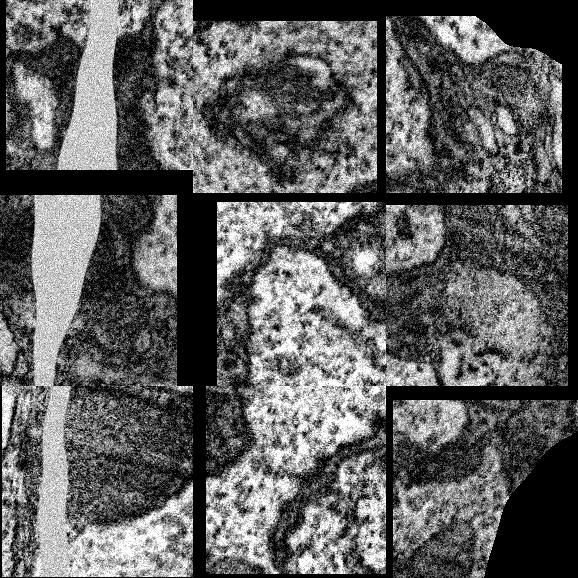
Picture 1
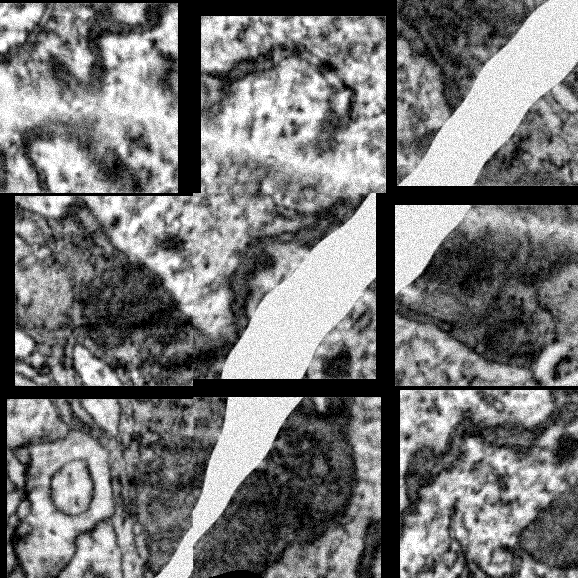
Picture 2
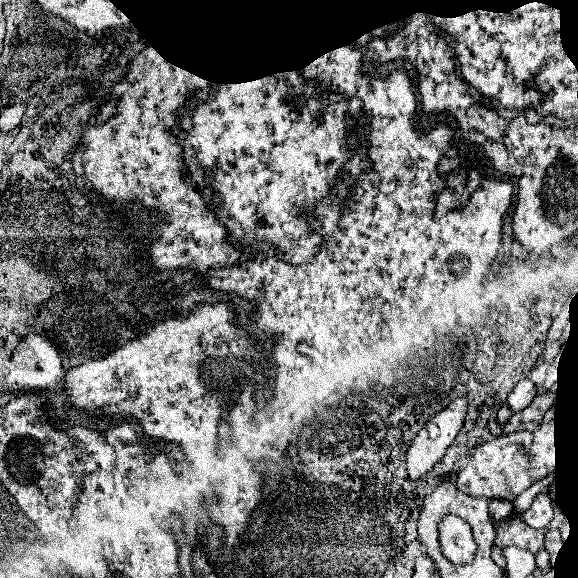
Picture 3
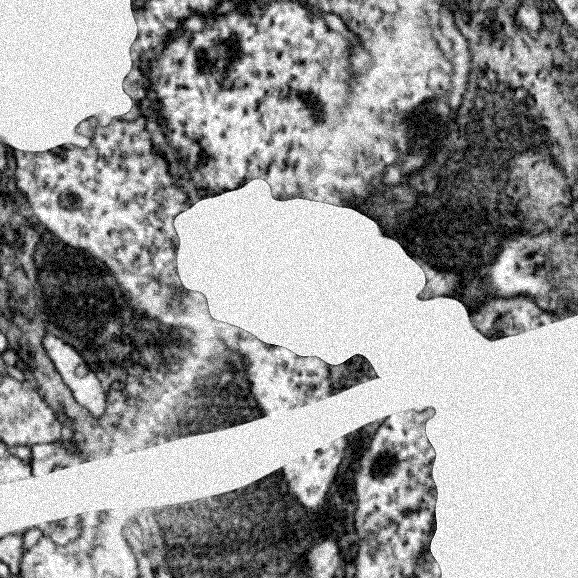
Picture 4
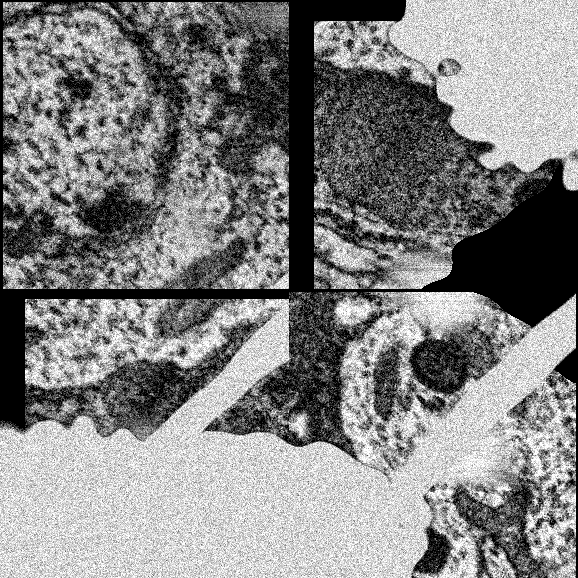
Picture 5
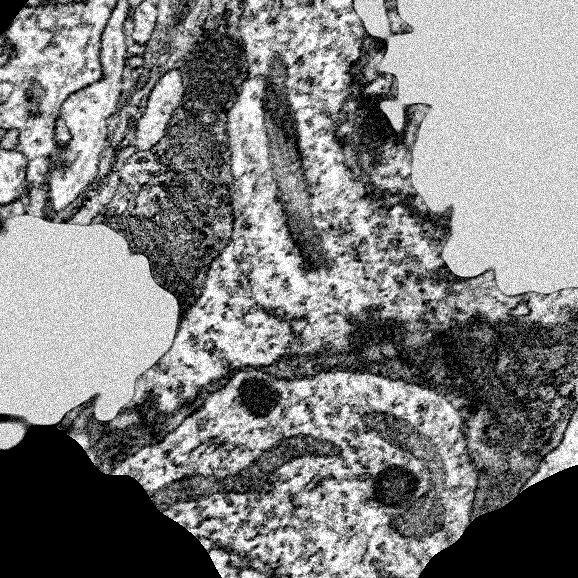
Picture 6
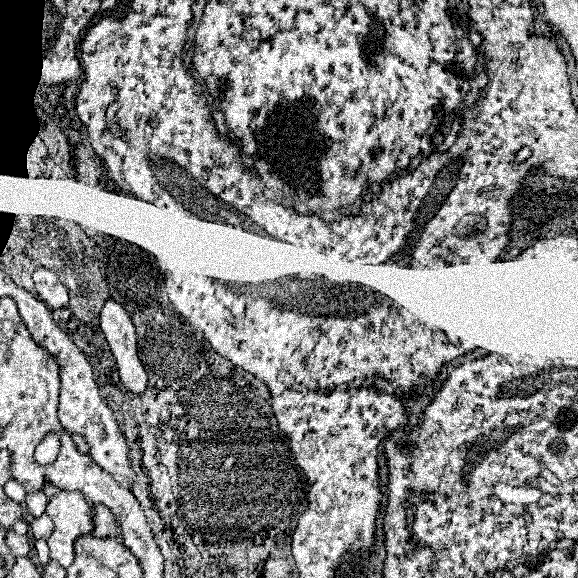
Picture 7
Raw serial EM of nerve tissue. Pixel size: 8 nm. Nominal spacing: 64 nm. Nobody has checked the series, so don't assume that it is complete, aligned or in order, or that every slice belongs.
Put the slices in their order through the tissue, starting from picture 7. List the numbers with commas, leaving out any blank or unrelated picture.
7, 6, 5, 4, 3, 2, 1

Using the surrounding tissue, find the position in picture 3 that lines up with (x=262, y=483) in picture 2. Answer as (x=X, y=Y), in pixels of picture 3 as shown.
(x=280, y=504)

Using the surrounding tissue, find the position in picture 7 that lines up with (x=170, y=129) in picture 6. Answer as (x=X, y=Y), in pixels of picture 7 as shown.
(x=148, y=360)

